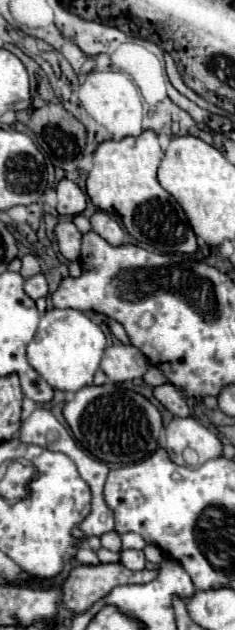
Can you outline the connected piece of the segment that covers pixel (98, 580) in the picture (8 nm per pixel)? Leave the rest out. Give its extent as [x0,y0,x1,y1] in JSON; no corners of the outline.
[63,563,157,613]

